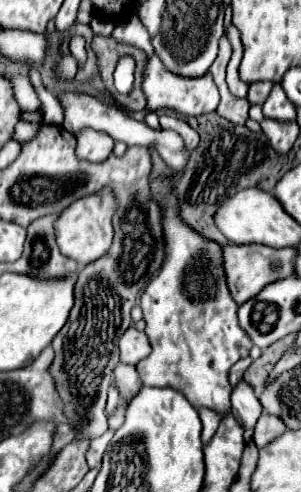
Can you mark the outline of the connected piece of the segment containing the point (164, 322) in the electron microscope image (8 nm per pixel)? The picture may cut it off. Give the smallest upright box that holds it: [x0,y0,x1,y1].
[136,177,252,415]

